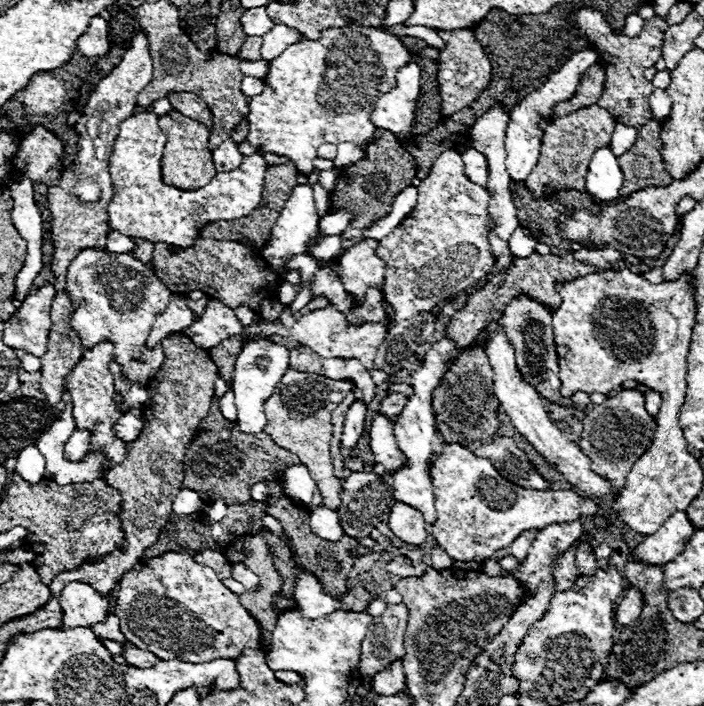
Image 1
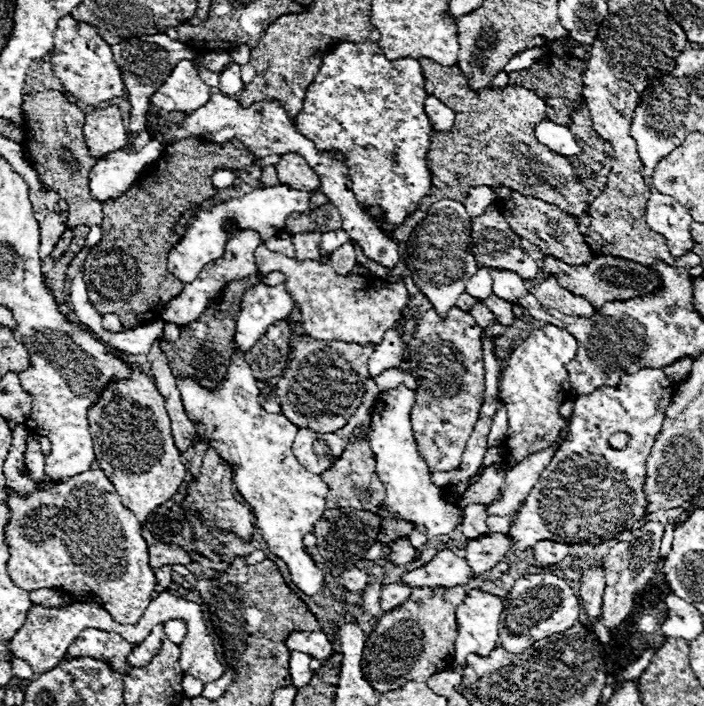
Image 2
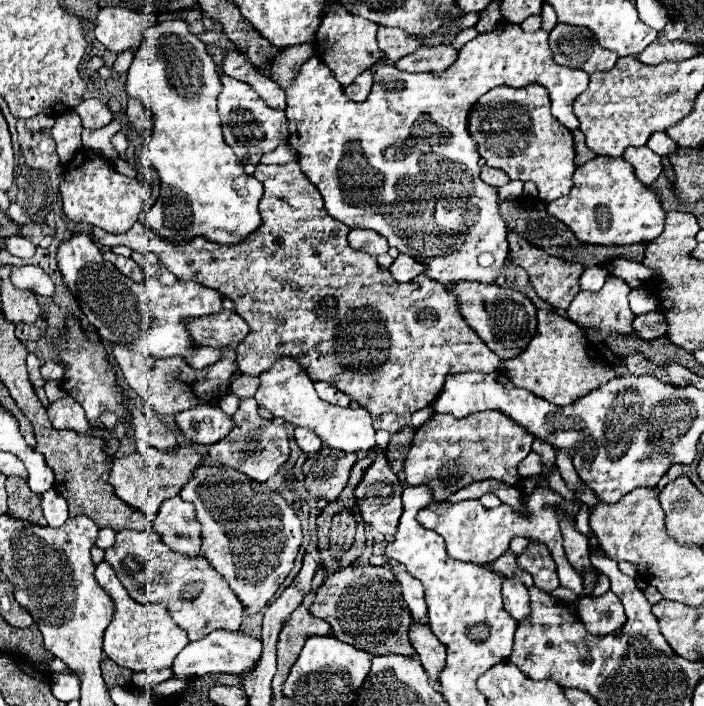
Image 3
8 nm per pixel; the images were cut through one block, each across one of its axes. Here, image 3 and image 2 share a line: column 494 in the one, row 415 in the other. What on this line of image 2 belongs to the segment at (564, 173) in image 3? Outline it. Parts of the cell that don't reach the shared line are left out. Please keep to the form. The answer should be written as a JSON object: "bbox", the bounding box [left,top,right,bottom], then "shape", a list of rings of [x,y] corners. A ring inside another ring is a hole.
{"bbox":[88,356,186,522],"shape":[[[124,356],[124,362],[130,368],[130,376],[126,380],[114,380],[104,388],[102,396],[88,412],[88,422],[94,438],[96,462],[114,484],[126,508],[144,522],[154,508],[178,492],[186,476],[186,466],[174,444],[164,398],[156,390],[154,378],[128,356]]]}

